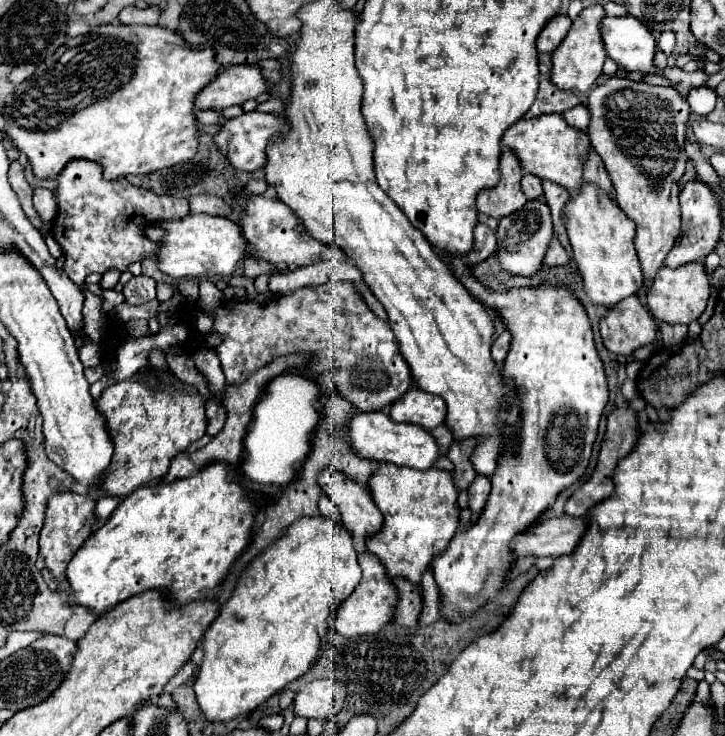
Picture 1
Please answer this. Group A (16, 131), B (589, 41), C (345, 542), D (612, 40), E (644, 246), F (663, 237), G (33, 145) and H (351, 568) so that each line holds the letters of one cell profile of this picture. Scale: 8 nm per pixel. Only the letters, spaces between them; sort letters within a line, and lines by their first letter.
A G
B
C H
D
E F

